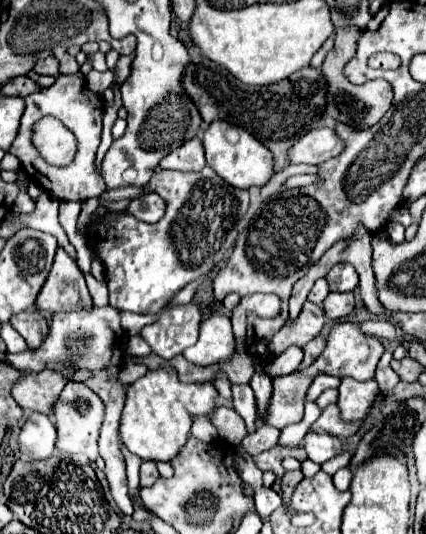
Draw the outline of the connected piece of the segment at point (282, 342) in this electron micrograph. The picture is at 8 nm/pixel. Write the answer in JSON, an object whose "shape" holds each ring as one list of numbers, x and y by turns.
{"shape":[[305,302,299,318,291,324,285,324,269,342,269,352,273,356,279,356,285,352,289,346,299,346,303,348,309,340,319,336,321,328,325,324,325,314,321,312,321,306,313,302]]}

